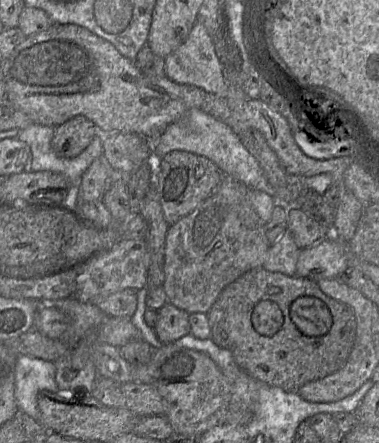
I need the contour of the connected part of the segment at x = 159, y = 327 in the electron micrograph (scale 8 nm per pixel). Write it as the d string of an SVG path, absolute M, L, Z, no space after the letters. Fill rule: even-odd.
M169 302L158 310L158 321L153 329L162 344L174 343L191 333L189 315Z

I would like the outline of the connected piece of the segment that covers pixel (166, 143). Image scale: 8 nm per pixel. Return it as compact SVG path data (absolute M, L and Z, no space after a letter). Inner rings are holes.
M197 108L187 110L161 132L153 144L153 158L162 158L176 150L206 157L217 165L224 176L233 178L250 189L257 189L275 197L274 188L269 184L257 160L242 145L238 135L226 123Z

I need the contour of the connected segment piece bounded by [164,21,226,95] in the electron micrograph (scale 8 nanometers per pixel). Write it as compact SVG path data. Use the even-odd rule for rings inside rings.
M195 22L187 39L164 60L165 73L170 80L179 84L193 85L215 95L226 95L221 64L216 55L213 41L201 22Z

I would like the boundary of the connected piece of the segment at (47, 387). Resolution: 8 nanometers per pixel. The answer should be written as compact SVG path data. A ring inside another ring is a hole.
M20 355L15 364L14 396L19 412L40 422L38 395L41 391L58 392L54 362Z

